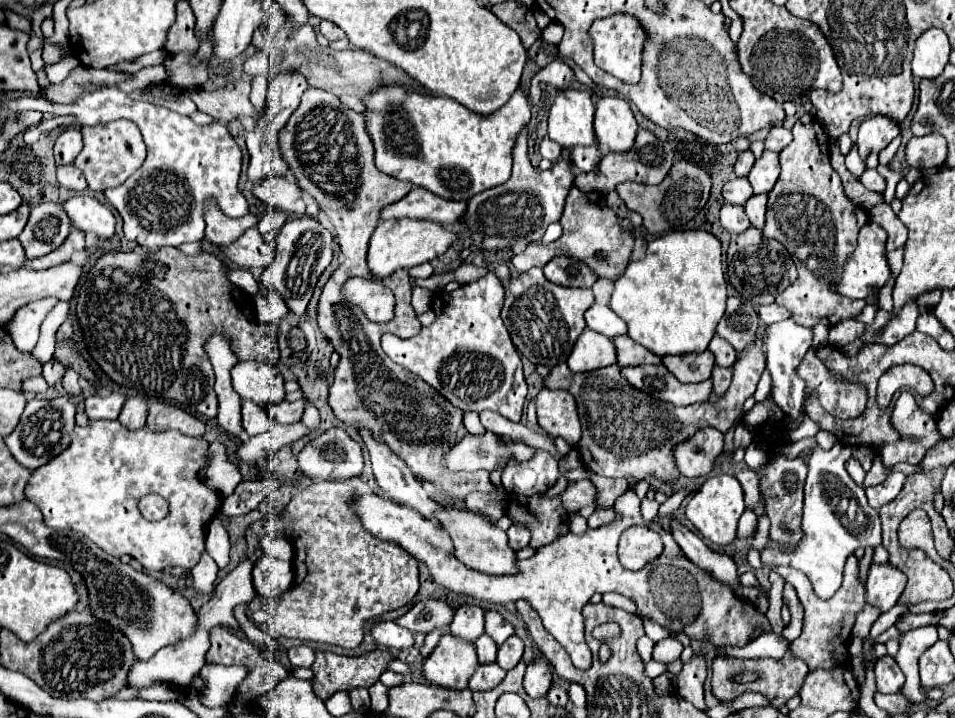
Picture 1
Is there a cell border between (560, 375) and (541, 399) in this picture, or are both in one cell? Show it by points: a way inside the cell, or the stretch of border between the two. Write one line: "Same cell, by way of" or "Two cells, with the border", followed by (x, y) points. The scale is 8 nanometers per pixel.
Two cells, with the border (544, 387), (566, 390), (566, 392), (569, 392), (574, 397), (581, 424), (581, 438), (577, 447)

